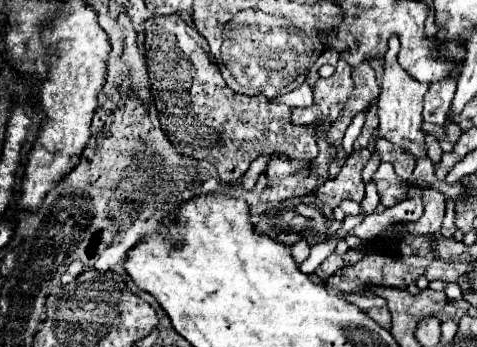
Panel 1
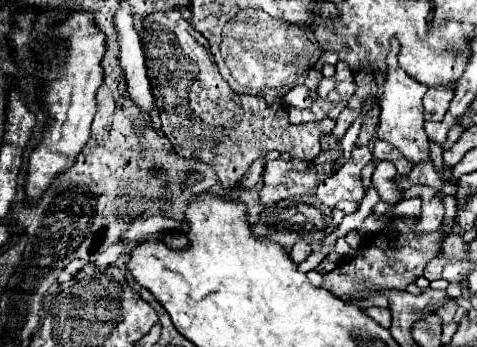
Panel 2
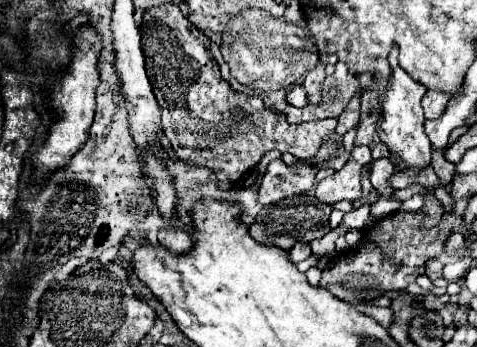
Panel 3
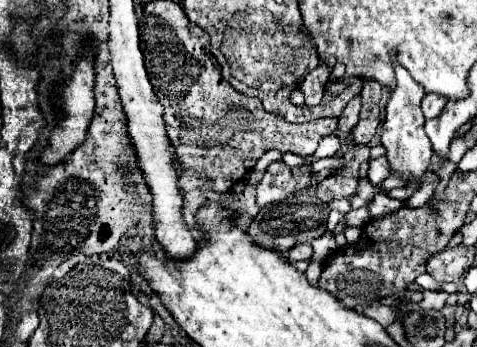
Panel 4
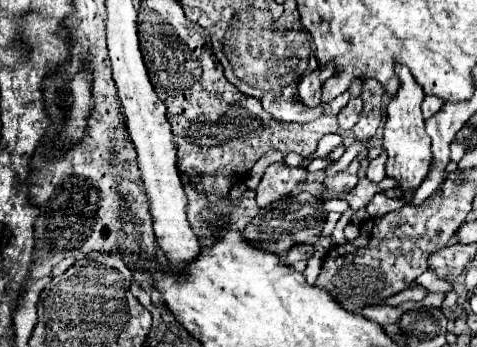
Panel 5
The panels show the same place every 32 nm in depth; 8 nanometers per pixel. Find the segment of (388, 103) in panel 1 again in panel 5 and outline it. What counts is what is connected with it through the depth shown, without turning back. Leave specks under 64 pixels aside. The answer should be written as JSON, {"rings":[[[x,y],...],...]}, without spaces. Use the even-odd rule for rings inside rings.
{"rings":[[[396,63],[394,70],[400,80],[400,88],[392,96],[392,100],[386,108],[386,124],[384,124],[384,150],[388,154],[386,172],[406,192],[402,200],[410,202],[414,190],[420,186],[420,182],[428,174],[428,168],[432,162],[432,152],[430,152],[428,134],[424,132],[424,118],[420,112],[420,104],[424,100],[424,90],[420,88],[406,66]]]}

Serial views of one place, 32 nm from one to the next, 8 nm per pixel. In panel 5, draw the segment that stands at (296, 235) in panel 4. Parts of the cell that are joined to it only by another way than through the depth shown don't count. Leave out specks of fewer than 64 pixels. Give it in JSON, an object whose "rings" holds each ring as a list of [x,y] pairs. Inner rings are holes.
{"rings":[[[298,192],[286,200],[278,200],[276,204],[270,204],[268,208],[260,208],[260,212],[246,226],[244,236],[250,240],[254,248],[284,256],[294,244],[302,244],[302,242],[312,244],[314,238],[322,234],[326,212],[320,208],[320,204],[322,200],[308,192]]]}

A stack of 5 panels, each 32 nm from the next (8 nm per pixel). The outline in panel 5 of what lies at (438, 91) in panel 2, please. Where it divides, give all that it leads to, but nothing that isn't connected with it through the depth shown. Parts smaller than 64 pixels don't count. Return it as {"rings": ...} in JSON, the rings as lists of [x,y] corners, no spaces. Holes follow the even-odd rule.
{"rings":[[[426,95],[421,105],[424,119],[432,117],[442,106],[444,106],[444,100],[440,100],[438,96]]]}

